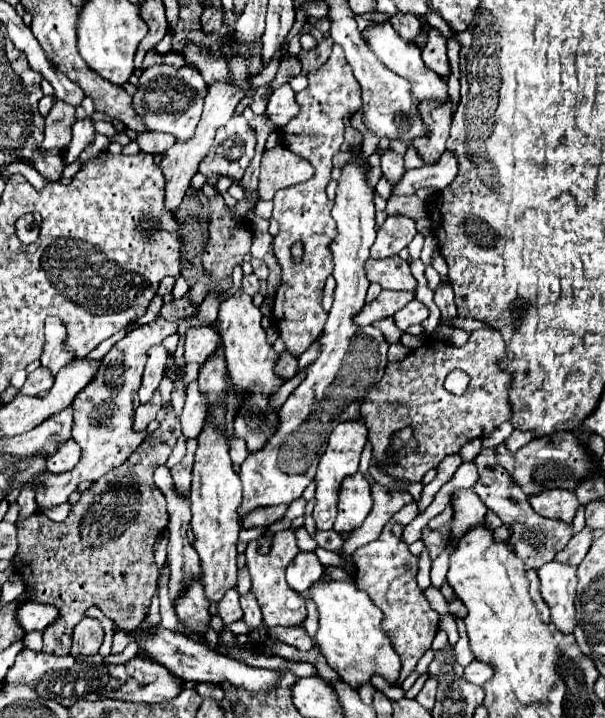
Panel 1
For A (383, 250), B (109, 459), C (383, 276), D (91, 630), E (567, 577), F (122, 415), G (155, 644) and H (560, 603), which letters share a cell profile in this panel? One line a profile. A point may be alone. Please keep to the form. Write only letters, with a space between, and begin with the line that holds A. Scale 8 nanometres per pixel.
A
B F
C
D
E H
G

